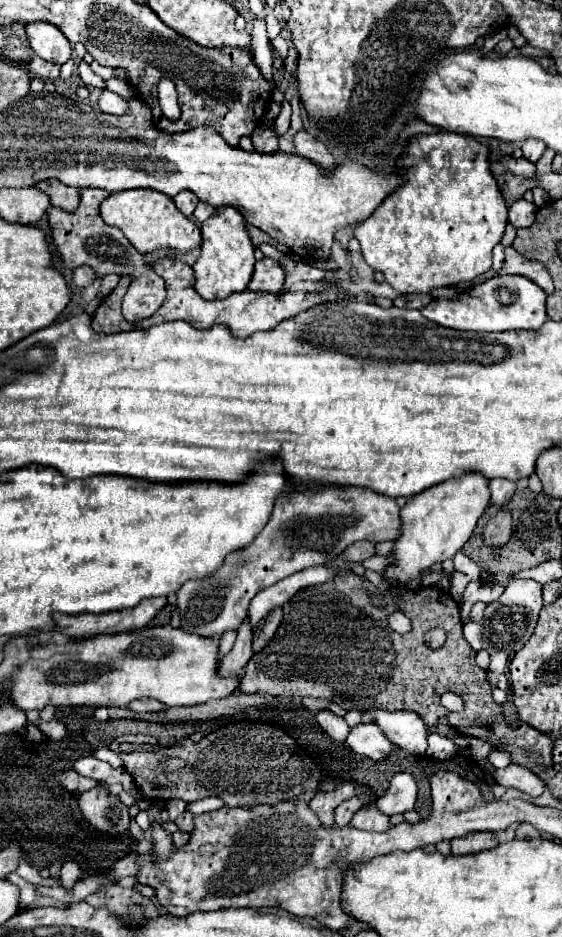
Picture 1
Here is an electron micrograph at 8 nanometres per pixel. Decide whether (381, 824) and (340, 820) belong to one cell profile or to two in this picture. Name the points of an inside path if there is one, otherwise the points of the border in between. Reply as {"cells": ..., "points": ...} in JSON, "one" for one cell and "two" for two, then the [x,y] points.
{"cells":"two","points":[[350,825],[351,820],[355,817],[355,814],[364,805]]}

